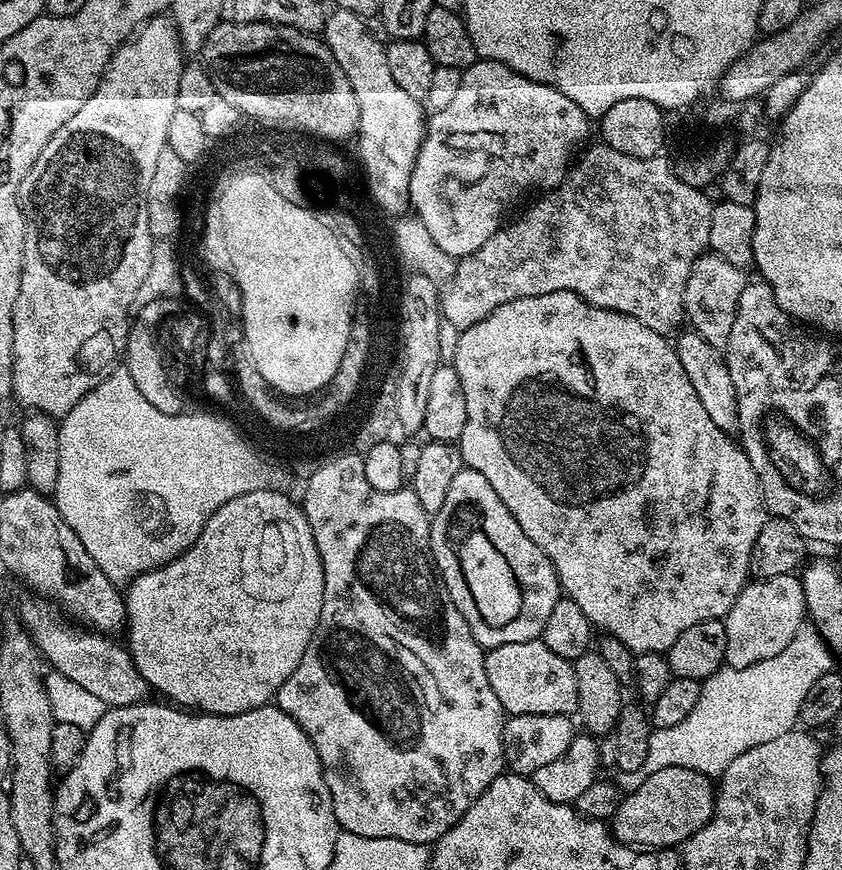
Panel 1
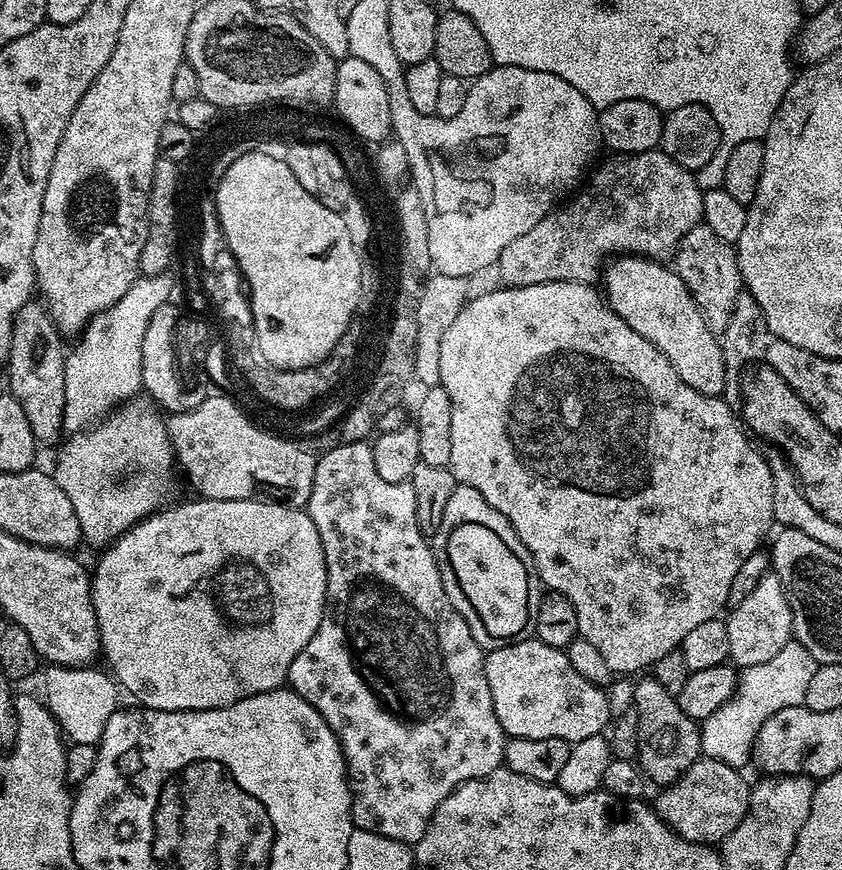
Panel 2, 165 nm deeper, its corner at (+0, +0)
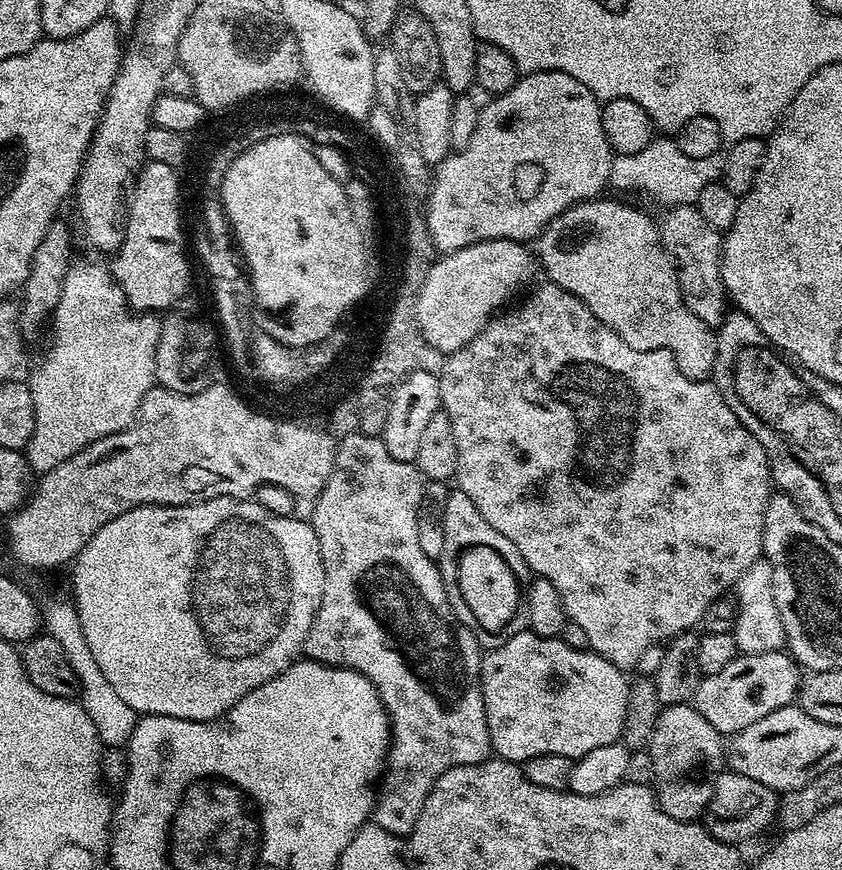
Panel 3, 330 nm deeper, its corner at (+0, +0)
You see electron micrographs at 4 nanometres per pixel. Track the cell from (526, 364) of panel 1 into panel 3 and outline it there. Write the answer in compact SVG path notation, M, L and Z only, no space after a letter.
M544 282L541 288L535 288L531 289L533 292L517 308L509 307L493 316L486 327L469 344L462 346L445 359L448 361L445 362L444 369L439 369L440 402L443 412L450 418L450 426L454 426L454 443L458 446L458 466L454 484L458 491L466 494L466 498L470 498L470 502L474 502L478 514L482 514L482 518L486 518L486 522L490 522L490 526L494 526L494 530L498 530L498 534L510 538L510 542L514 542L514 546L518 546L518 554L522 554L529 573L546 578L546 582L552 583L558 589L558 595L562 597L562 606L566 606L569 621L582 626L589 638L588 648L609 660L614 666L632 670L635 669L638 657L645 650L650 650L650 646L663 645L665 642L673 640L675 636L693 631L703 621L706 606L710 606L710 602L714 602L714 598L725 595L740 581L742 574L746 574L746 570L750 570L750 566L754 566L754 562L761 559L764 551L766 506L768 499L774 495L772 470L768 467L766 450L760 445L758 438L754 438L754 434L750 434L750 430L746 430L746 426L742 426L738 414L734 414L734 410L730 410L726 398L715 383L708 380L686 378L686 374L682 374L682 370L678 370L678 362L674 362L674 358L666 350L634 350L634 346L622 342L622 338L618 334L614 334L614 330L610 330L610 326L603 324L590 310L590 306L586 306L577 296L562 290L557 284Z

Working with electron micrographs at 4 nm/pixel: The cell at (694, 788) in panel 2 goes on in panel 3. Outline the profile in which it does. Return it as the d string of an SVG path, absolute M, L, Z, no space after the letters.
M724 770L715 777L713 796L703 812L702 820L714 838L733 846L744 846L747 840L762 835L772 822L774 824L780 805L781 797L770 786L754 782L754 778L746 778L746 774Z

